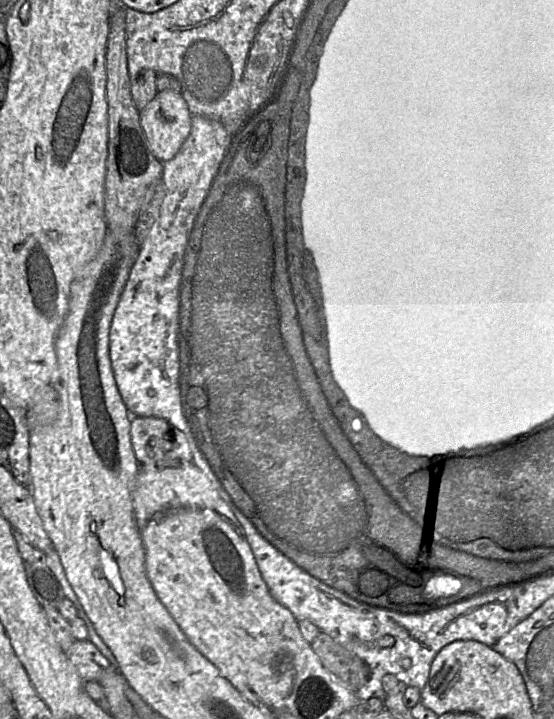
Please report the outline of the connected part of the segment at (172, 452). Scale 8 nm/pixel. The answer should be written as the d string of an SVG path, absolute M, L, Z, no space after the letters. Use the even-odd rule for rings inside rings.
M132 417L130 435L140 467L166 468L192 462L188 436L164 419Z

